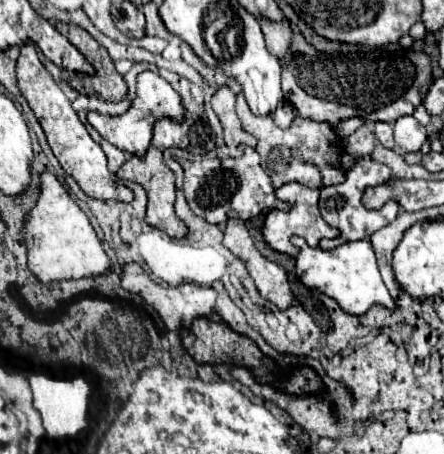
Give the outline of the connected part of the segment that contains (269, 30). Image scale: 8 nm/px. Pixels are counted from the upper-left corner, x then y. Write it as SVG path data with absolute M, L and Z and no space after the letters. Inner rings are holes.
M259 19L261 23L261 29L263 29L263 35L265 35L265 41L267 41L267 49L273 57L277 57L279 61L285 59L285 53L289 49L289 43L291 43L291 27L287 21L281 21L281 23L273 23L273 21L267 21L267 19Z

